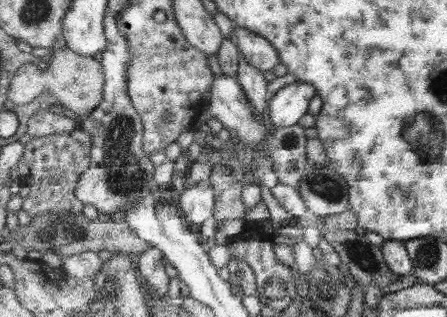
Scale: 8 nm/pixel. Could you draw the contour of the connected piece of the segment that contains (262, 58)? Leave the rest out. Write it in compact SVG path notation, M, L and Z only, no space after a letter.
M239 25L234 26L232 35L242 55L253 67L263 72L271 71L281 62L277 48L262 35Z

